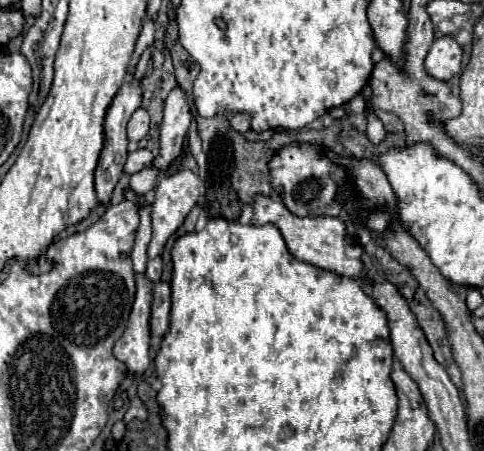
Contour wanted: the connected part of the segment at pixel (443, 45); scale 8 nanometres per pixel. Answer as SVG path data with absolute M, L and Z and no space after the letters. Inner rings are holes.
M441 36L433 42L427 58L425 58L425 72L437 80L447 82L455 74L461 72L461 46L455 42L453 36Z

